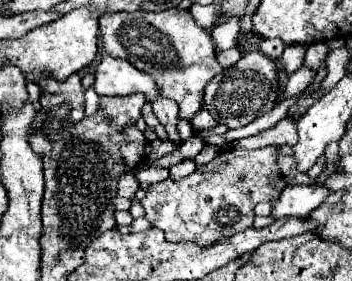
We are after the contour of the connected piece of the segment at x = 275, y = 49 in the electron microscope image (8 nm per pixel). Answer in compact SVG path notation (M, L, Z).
M264 39L262 43L260 43L260 51L264 53L264 55L268 55L270 59L278 59L280 55L282 55L282 51L284 51L284 43L282 43L282 39Z

